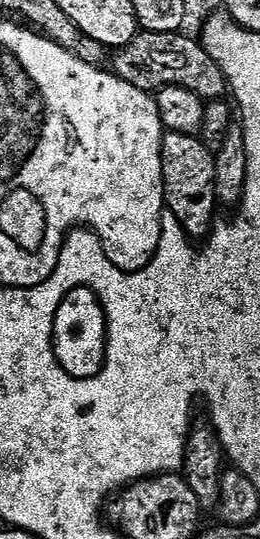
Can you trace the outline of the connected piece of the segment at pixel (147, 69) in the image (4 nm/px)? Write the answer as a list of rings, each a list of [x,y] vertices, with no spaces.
[[[141,30],[127,46],[115,49],[110,60],[111,71],[126,82],[130,82],[130,86],[138,86],[138,90],[149,94],[155,94],[166,86],[182,86],[182,90],[190,90],[198,94],[205,102],[225,99],[229,91],[228,80],[222,74],[218,62],[210,58],[210,54],[199,39],[191,40],[184,35],[183,31]]]

